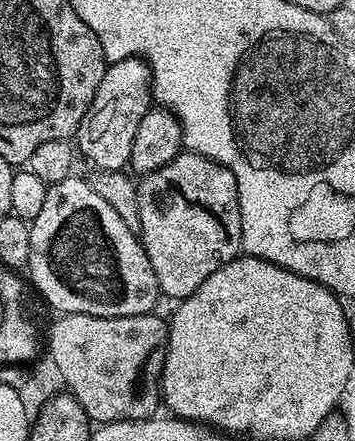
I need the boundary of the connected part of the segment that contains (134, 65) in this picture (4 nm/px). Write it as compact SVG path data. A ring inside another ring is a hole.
M127 58L111 63L102 76L102 84L98 84L98 92L94 92L94 100L82 116L80 127L74 135L74 146L81 159L85 158L90 165L101 170L124 170L130 160L130 152L134 148L134 135L138 132L138 124L142 124L142 116L153 109L152 73L143 58Z

